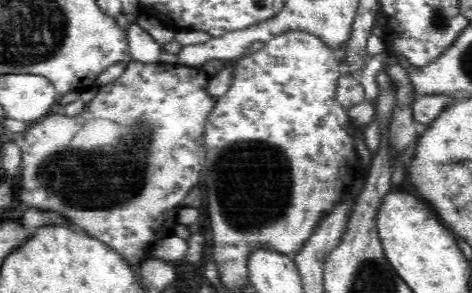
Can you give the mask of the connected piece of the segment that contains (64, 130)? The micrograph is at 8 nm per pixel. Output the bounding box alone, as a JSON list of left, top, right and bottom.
[16,61,218,275]

